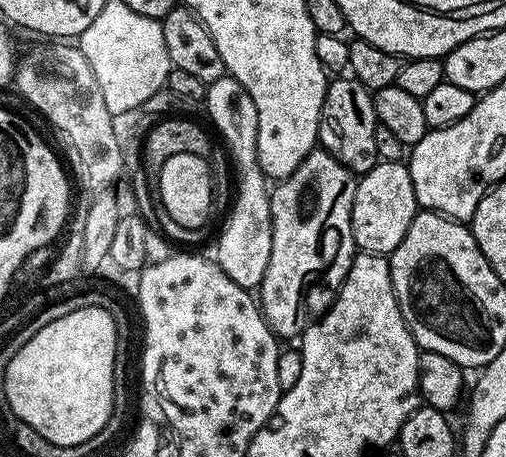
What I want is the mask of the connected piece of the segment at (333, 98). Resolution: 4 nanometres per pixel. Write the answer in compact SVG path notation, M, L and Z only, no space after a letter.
M351 75L339 77L327 86L327 94L321 107L319 120L318 144L333 159L337 159L346 169L356 175L362 175L378 165L377 135L375 126L379 124L379 116L375 113L375 99L370 89Z

